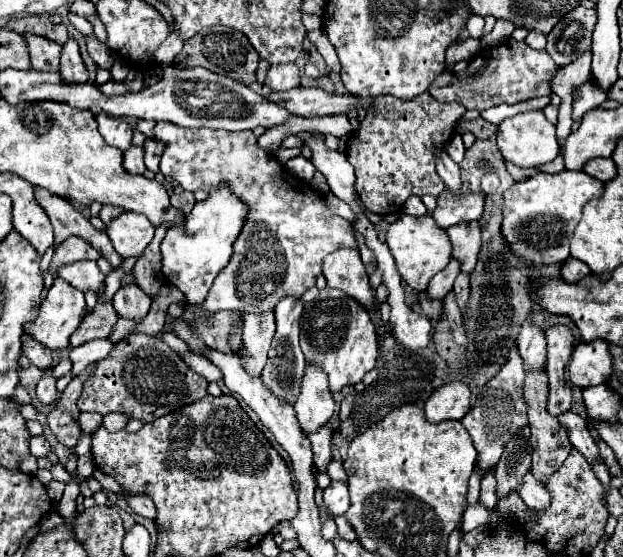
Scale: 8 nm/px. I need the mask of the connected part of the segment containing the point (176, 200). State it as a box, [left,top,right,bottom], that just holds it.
[171,192,195,214]

